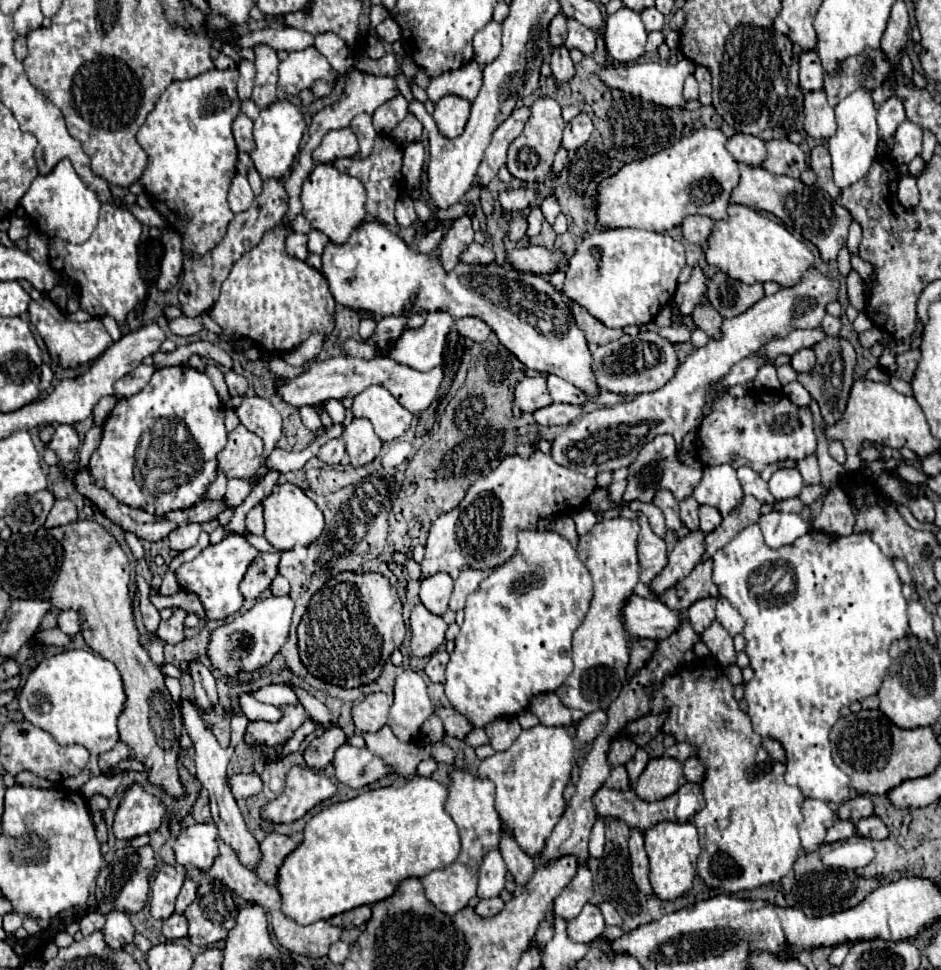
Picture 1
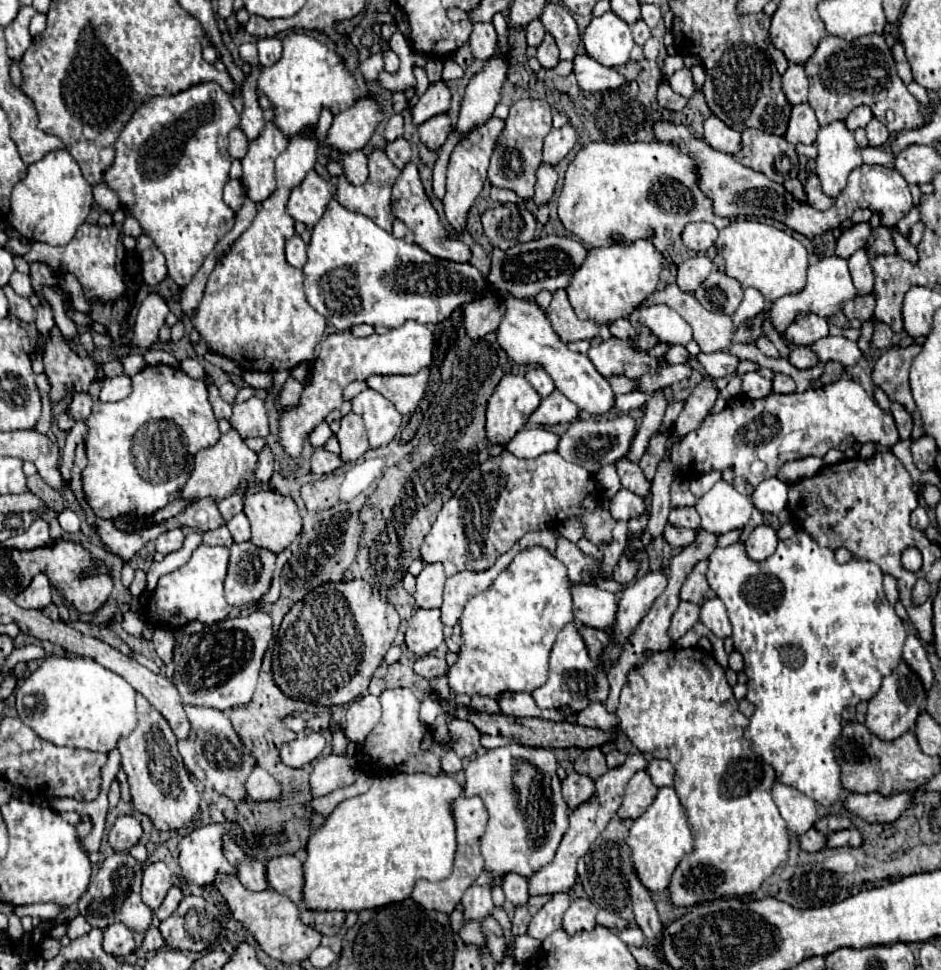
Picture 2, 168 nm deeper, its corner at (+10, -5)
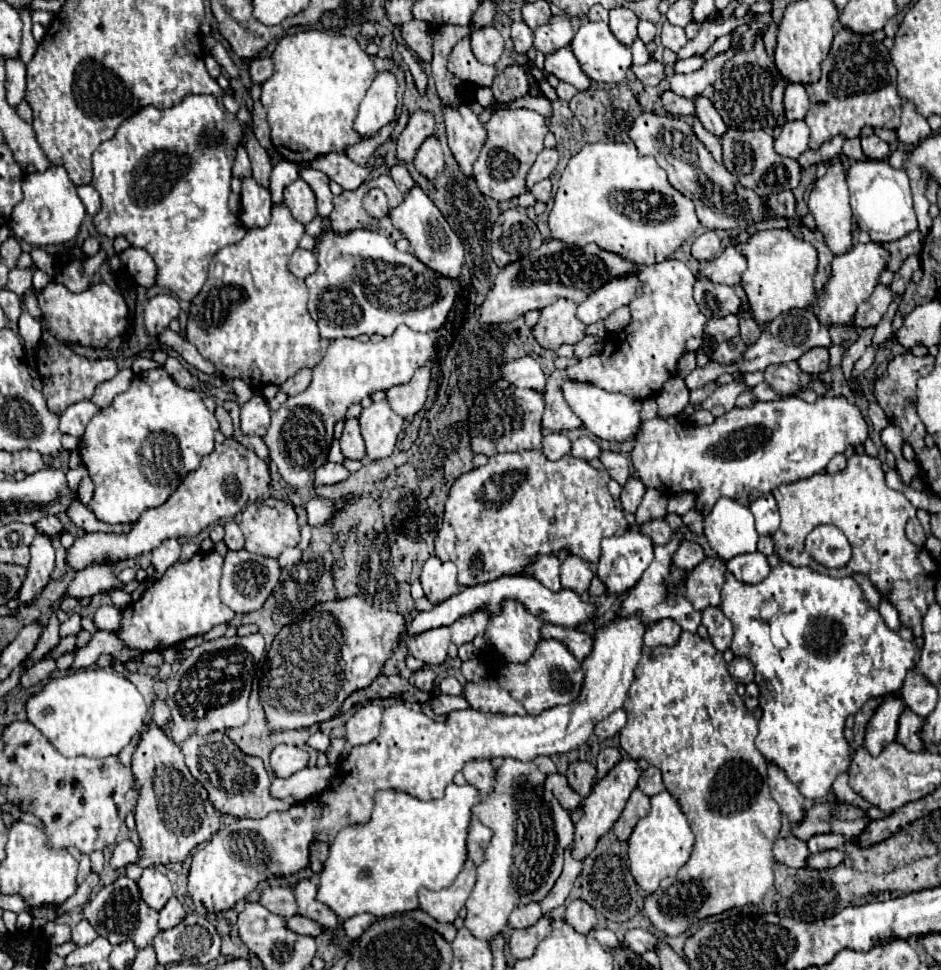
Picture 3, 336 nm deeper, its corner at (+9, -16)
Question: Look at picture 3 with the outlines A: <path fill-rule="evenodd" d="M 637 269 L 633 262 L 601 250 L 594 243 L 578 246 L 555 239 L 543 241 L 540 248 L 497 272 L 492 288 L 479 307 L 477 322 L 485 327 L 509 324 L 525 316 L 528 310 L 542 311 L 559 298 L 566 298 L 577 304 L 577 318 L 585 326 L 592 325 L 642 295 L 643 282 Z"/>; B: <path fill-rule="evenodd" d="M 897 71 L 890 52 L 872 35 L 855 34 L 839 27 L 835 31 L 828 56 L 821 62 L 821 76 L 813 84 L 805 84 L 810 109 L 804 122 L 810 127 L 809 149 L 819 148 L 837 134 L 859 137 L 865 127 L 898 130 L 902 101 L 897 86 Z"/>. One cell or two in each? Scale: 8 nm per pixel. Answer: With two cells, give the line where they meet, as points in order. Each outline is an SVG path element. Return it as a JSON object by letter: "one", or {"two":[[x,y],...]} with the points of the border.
{"A":{"two":[[636,271],[629,271],[624,275],[608,279],[591,291],[577,305]]},"B":"one"}

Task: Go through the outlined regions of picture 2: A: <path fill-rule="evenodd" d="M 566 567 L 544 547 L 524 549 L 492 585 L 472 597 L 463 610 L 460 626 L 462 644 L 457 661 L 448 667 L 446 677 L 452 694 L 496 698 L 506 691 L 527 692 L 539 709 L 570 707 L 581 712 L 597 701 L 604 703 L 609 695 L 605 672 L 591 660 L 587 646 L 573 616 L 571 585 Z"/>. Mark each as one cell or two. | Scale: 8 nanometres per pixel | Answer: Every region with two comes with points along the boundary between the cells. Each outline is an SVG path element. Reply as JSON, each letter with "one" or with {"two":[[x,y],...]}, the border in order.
{"A":{"two":[[574,621],[569,622],[555,637],[549,651],[546,681],[535,688],[530,694]]}}

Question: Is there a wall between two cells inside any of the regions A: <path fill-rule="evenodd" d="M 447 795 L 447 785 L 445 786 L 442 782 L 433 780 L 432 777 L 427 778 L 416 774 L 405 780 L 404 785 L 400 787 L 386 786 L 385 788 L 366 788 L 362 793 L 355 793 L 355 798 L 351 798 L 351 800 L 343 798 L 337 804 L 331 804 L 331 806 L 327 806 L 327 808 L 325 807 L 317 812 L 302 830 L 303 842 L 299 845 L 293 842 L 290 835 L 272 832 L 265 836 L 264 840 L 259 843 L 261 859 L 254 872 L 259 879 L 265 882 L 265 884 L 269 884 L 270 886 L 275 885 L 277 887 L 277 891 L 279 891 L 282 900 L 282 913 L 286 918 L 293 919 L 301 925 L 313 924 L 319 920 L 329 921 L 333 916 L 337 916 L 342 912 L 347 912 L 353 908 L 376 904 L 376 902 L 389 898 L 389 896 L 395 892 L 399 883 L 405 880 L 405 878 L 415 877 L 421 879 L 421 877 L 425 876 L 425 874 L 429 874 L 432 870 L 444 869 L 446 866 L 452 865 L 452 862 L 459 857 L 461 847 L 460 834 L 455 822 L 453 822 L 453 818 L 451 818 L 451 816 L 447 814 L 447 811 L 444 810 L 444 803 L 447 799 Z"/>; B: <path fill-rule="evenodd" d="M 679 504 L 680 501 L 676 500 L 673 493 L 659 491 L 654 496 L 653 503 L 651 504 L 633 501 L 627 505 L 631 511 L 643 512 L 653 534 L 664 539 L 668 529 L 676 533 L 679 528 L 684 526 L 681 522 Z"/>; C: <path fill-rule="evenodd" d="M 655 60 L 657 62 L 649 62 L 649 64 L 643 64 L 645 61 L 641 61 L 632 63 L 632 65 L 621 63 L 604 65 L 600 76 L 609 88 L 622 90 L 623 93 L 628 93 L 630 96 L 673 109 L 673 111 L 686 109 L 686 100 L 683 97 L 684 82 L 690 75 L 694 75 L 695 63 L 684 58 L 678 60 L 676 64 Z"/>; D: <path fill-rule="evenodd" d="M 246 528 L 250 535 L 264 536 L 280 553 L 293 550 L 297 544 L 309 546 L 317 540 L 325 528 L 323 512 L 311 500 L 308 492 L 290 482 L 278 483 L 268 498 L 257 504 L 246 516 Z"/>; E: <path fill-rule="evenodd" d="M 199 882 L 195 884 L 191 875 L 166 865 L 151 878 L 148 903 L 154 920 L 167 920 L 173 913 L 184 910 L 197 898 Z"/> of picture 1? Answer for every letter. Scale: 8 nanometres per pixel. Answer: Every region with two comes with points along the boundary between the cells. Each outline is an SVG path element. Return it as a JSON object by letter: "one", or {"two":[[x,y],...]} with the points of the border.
{"A":{"two":[[298,845],[280,864],[276,873],[275,884]]},"B":{"two":[[651,503],[664,516],[664,524],[667,529]]},"C":"one","D":{"two":[[262,502],[263,519],[264,535]]},"E":{"two":[[188,875],[176,896],[175,912]]}}

